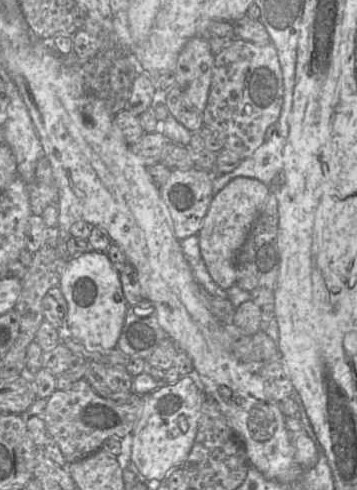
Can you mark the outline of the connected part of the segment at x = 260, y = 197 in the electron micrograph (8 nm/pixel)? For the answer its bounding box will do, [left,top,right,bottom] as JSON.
[197,177,270,290]

